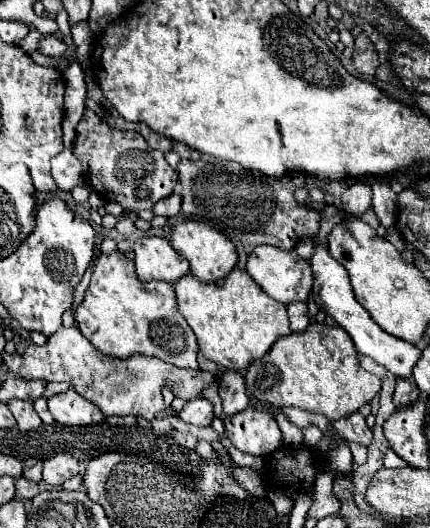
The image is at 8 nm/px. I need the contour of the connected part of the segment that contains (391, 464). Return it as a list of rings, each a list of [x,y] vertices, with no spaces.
[[[387,449],[385,457],[383,457],[383,467],[389,467],[389,469],[399,469],[399,467],[405,467],[407,463],[403,463],[401,457],[395,455],[393,449]]]

